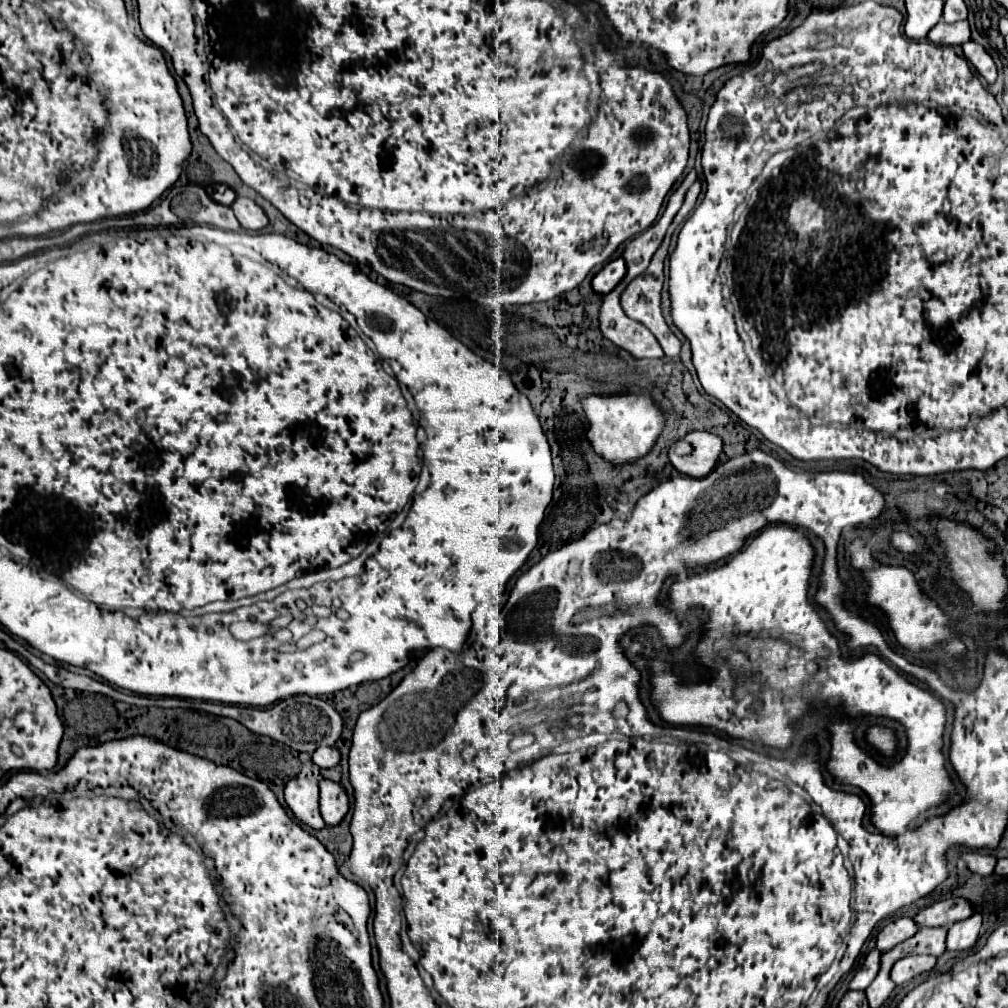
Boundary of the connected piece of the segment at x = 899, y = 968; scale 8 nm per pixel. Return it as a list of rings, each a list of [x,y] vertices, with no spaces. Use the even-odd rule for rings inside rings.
[[[910,955],[910,957],[902,957],[900,961],[894,963],[892,971],[890,971],[890,977],[896,985],[902,985],[904,981],[924,973],[924,971],[930,971],[936,963],[936,957],[932,955]]]

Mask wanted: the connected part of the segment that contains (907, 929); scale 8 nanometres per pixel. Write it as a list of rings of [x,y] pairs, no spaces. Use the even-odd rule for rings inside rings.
[[[908,917],[904,919],[896,919],[894,923],[888,923],[880,933],[878,933],[878,941],[876,941],[876,947],[878,951],[888,951],[892,947],[896,947],[898,943],[910,939],[914,935],[914,931],[918,931],[916,923]]]

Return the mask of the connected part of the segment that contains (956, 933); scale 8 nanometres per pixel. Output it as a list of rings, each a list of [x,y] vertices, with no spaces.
[[[974,913],[972,917],[968,917],[964,921],[954,923],[948,929],[948,935],[946,935],[946,947],[948,947],[948,951],[970,949],[976,943],[978,935],[980,935],[980,925],[982,925],[982,917],[978,913]]]

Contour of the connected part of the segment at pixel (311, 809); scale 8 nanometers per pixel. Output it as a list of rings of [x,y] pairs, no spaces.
[[[296,777],[290,779],[286,789],[284,789],[284,799],[288,809],[294,813],[294,817],[312,829],[324,829],[324,819],[318,809],[318,785]]]

